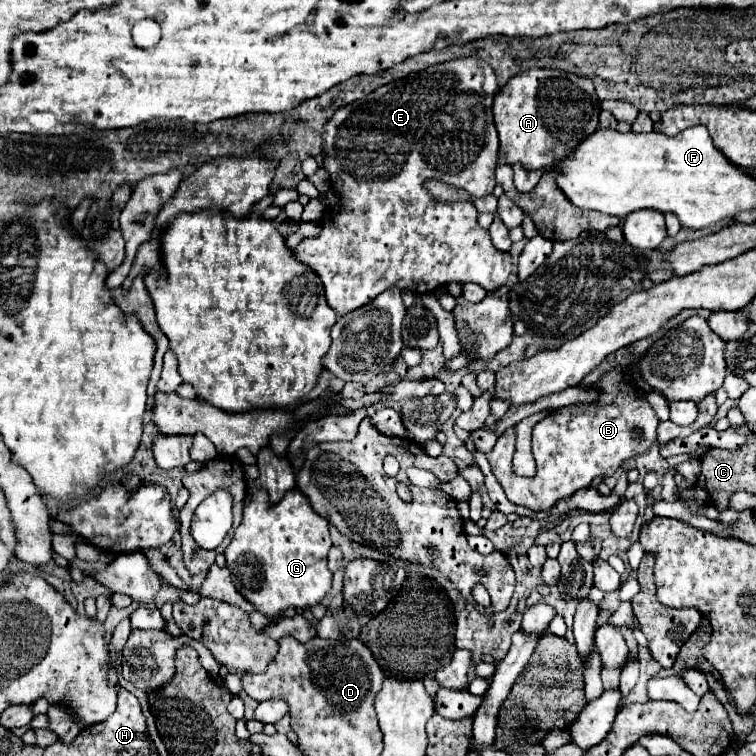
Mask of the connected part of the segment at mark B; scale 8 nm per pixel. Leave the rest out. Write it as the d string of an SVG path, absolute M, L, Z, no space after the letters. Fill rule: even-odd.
M611 371L611 373L607 373L603 377L601 399L597 403L593 403L593 405L571 405L571 407L563 407L563 409L559 409L557 413L545 417L541 423L537 423L533 427L533 439L531 441L533 441L533 457L537 461L537 475L533 479L517 477L513 473L513 465L511 465L511 459L513 459L513 453L515 453L515 431L513 429L505 431L499 437L497 445L487 453L487 459L489 459L489 465L491 465L493 475L497 477L497 481L501 483L501 487L505 489L505 495L507 495L507 499L511 503L529 507L533 511L547 511L559 499L567 499L575 491L579 491L581 487L591 485L591 481L597 475L603 475L603 477L613 475L621 467L621 463L625 463L627 459L631 459L631 457L635 457L639 453L645 453L655 443L657 425L659 425L657 415L653 413L653 409L649 407L647 401L643 401L643 399L637 397L637 391L629 385L627 377L621 371ZM635 431L641 431L643 433L641 439L637 439L633 435Z

